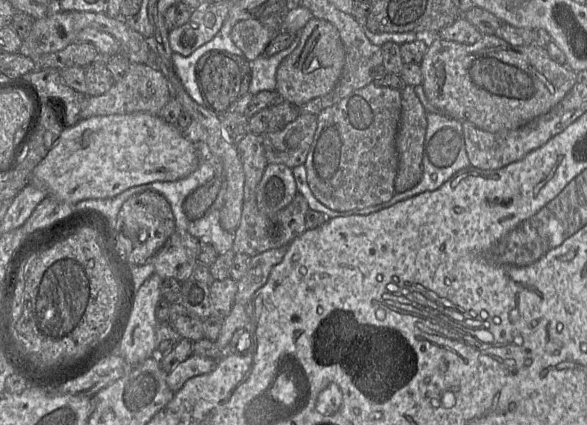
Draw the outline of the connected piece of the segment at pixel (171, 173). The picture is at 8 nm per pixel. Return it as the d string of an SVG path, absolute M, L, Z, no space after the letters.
M134 112L131 114L114 114L106 116L93 116L87 119L81 119L74 126L63 127L63 131L58 141L53 145L47 156L37 165L34 169L30 183L37 188L44 188L47 190L48 194L59 201L66 202L69 204L77 204L80 201L87 199L105 199L112 198L125 190L135 187L138 185L143 185L147 183L152 183L156 181L176 181L187 177L190 175L198 166L201 159L201 148L197 144L193 144L188 141L176 125L167 123L159 115L152 115L150 113L144 112Z

